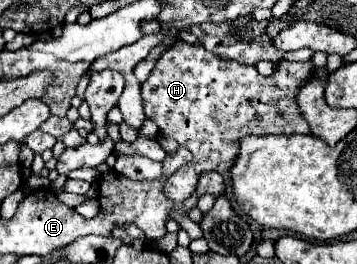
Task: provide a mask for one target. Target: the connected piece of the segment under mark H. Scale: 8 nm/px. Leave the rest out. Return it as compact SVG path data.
M176 41L156 61L150 77L142 83L144 113L162 131L192 153L190 167L174 173L165 182L164 192L174 201L187 199L194 191L198 175L214 171L220 163L236 157L236 143L246 135L294 135L310 133L296 95L314 73L314 63L280 61L270 77L264 77L252 65L222 59L202 45Z

